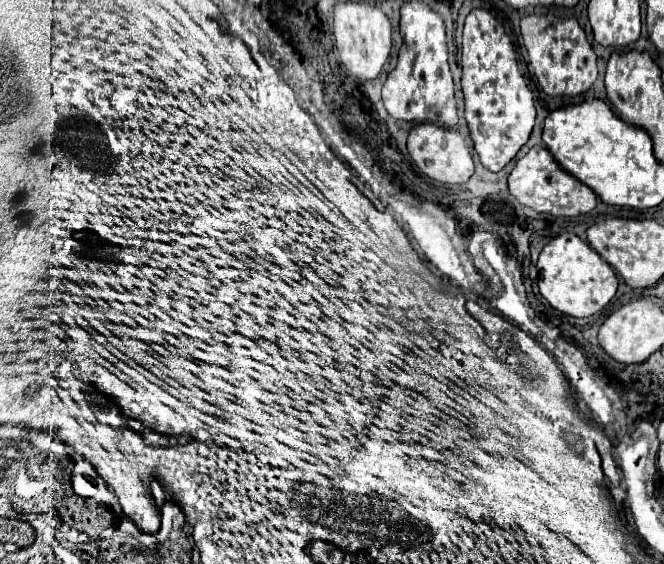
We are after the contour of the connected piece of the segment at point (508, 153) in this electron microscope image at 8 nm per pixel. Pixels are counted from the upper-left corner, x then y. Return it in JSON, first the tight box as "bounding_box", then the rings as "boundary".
{"bounding_box":[461,10,535,172],"boundary":[[[473,10],[465,20],[461,70],[465,119],[475,142],[475,152],[487,170],[499,172],[529,140],[535,126],[535,104],[533,94],[521,76],[511,40],[507,38],[503,26],[487,10]]]}

